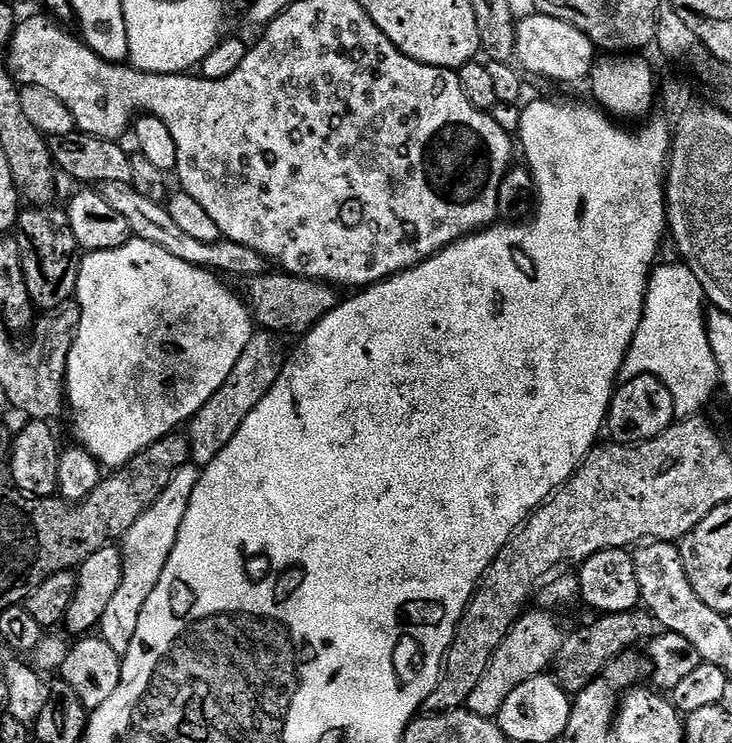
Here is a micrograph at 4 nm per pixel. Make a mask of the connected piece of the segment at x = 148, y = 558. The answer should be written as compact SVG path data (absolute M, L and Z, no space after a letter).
M189 462L181 466L170 478L170 486L162 490L162 494L148 507L126 530L119 545L122 558L122 580L118 582L118 590L114 598L110 598L110 606L102 614L98 625L99 635L113 647L121 658L129 649L130 640L138 628L138 618L142 614L142 606L146 606L146 598L154 594L154 586L158 586L158 578L162 578L162 570L166 570L166 562L174 550L174 542L178 542L178 530L182 526L182 518L186 518L186 510L190 506L190 498L194 486L198 486L201 469Z

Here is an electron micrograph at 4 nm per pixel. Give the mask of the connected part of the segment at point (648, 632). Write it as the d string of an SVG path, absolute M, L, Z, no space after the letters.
M637 608L622 614L599 615L594 622L570 632L559 648L552 667L553 679L558 681L564 692L575 696L589 685L589 682L601 675L606 665L626 651L637 647L638 642L650 640L659 633L660 627L656 619L647 609Z

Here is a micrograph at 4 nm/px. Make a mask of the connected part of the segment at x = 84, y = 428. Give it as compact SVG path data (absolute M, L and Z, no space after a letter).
M135 238L123 244L121 248L105 252L89 252L80 260L80 273L76 283L75 301L80 305L80 321L76 327L76 337L72 340L72 349L68 358L68 369L64 379L66 389L66 404L72 408L72 428L76 431L75 443L93 456L105 469L119 470L132 461L139 452L145 452L151 444L158 442L164 436L171 436L176 428L187 425L192 417L197 416L214 398L214 394L230 378L238 358L242 358L242 350L250 342L254 334L254 321L248 305L239 295L236 296L223 284L217 273L207 268L196 268L190 262L182 262L182 258L174 258L162 246L154 246L154 242L137 240Z

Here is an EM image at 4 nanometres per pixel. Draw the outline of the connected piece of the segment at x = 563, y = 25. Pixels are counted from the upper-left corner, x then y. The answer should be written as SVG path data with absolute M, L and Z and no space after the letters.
M537 14L527 16L516 25L515 63L532 76L545 76L560 84L576 84L579 80L587 81L591 77L592 64L596 59L596 45L586 34L582 34L582 30L578 30L578 26L570 26L570 22Z

